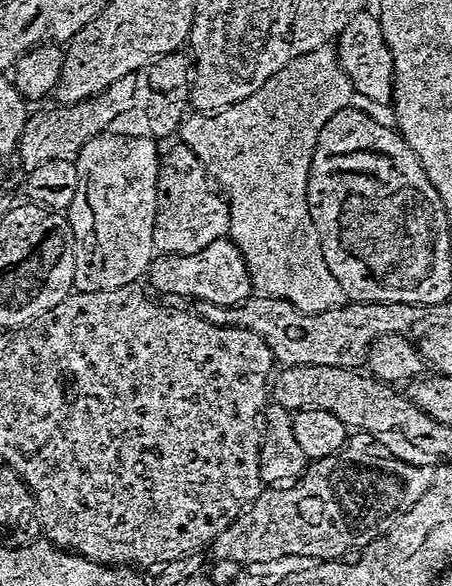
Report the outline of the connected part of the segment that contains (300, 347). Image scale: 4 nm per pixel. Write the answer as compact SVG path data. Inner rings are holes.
M251 294L236 305L216 305L197 301L196 311L208 322L252 330L268 342L275 361L283 365L312 364L361 369L367 363L374 340L389 332L409 333L418 320L419 309L413 304L367 304L343 302L323 312L302 312L292 302L278 296Z

